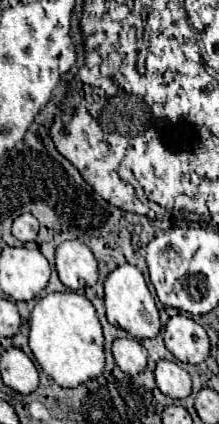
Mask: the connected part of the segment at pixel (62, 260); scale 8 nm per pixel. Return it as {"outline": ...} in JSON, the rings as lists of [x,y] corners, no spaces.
{"outline":[[[79,240],[63,242],[55,254],[61,282],[71,290],[85,290],[97,284],[97,260],[93,252]]]}

